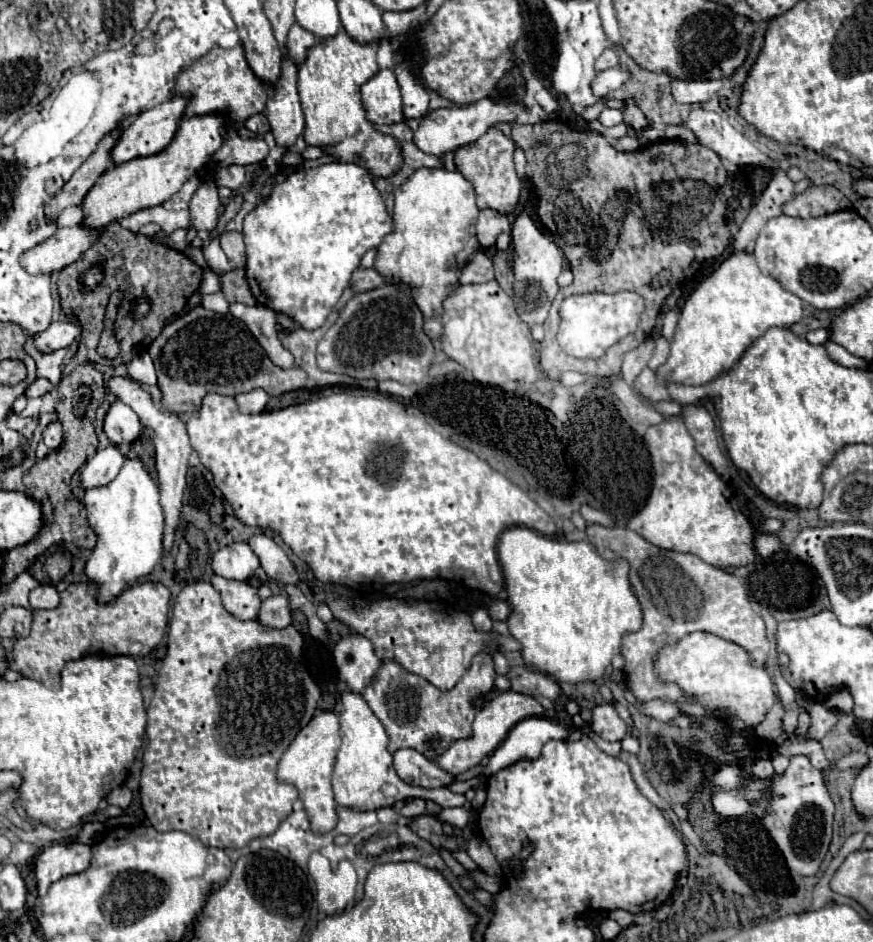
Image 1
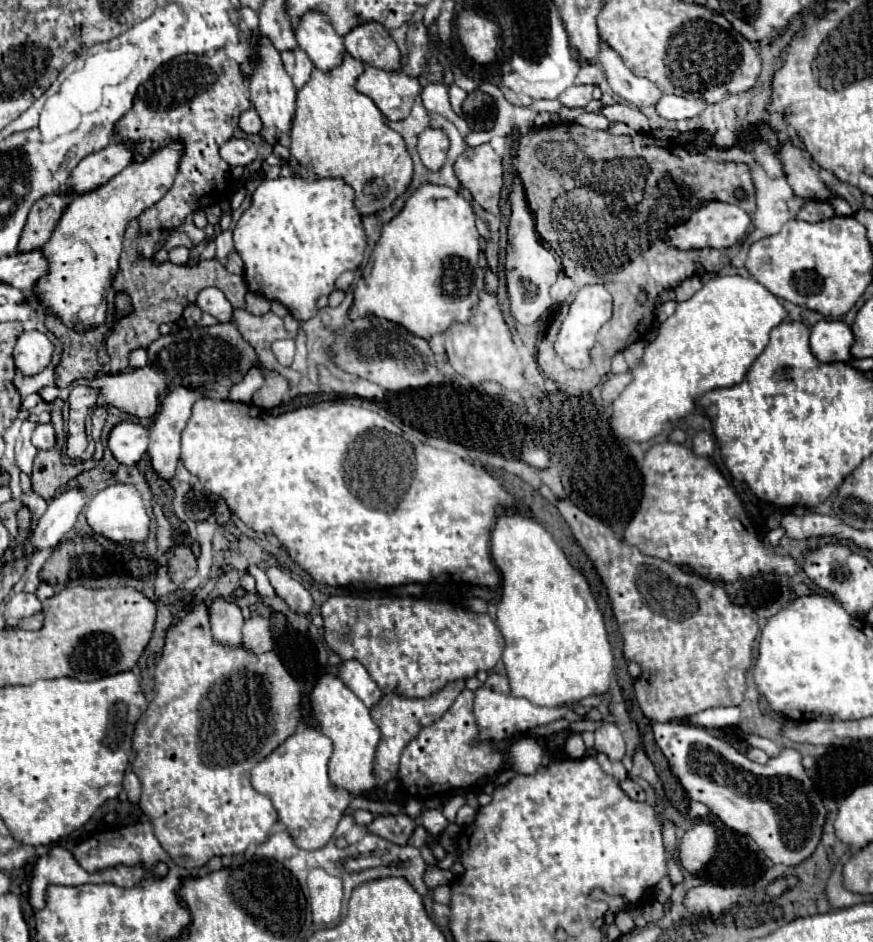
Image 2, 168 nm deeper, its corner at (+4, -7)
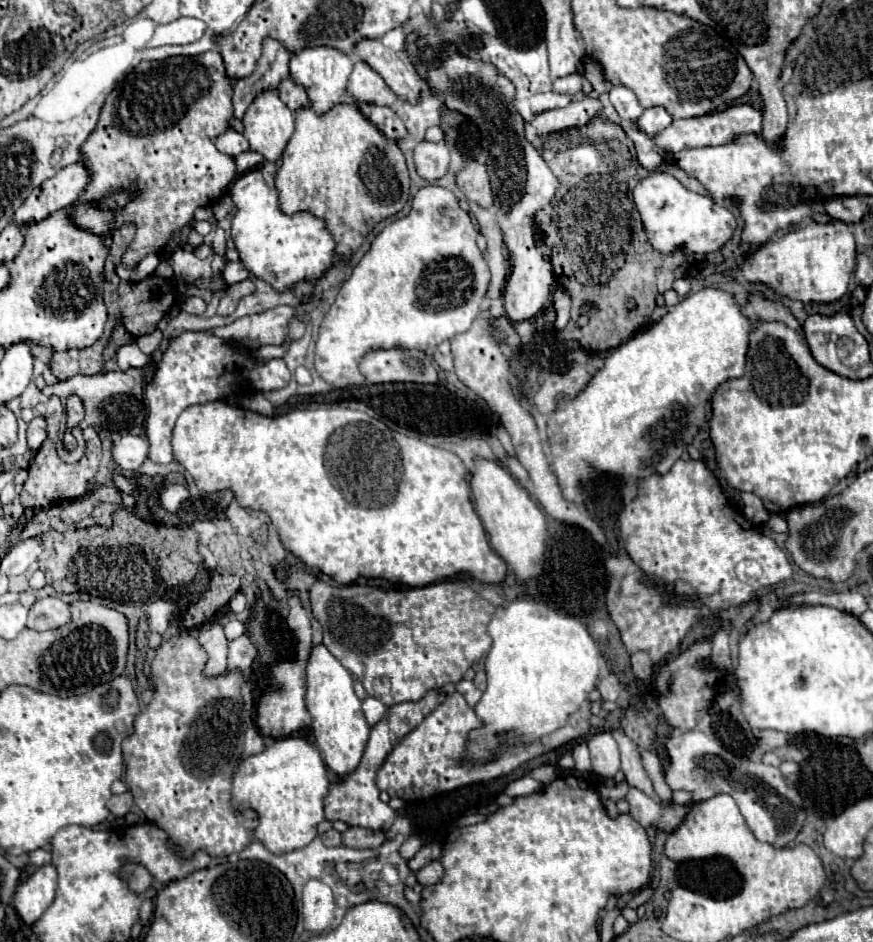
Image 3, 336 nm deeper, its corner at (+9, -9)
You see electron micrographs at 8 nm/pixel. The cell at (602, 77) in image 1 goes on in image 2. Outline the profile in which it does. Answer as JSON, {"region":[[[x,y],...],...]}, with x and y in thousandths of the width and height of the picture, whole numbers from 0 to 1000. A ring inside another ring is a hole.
{"region":[[[659,90],[652,92],[640,107],[649,114],[670,114],[679,105],[679,90]]]}

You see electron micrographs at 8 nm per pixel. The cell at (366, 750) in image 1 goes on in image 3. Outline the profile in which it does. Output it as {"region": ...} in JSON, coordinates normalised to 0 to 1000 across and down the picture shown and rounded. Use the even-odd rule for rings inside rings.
{"region":[[[369,683],[357,687],[351,714],[353,714],[351,746],[357,759],[357,778],[362,782],[362,791],[373,812],[385,823],[401,821],[412,810],[412,804],[417,799],[417,793],[424,780],[424,770],[415,757],[412,742],[408,740],[405,729],[403,729],[403,717]]]}

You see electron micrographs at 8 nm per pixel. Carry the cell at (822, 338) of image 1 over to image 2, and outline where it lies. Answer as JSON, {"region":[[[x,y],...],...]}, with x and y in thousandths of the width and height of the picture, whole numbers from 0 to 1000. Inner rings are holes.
{"region":[[[938,341],[929,349],[929,373],[938,383],[975,383],[973,368],[977,364],[975,347],[963,341]]]}

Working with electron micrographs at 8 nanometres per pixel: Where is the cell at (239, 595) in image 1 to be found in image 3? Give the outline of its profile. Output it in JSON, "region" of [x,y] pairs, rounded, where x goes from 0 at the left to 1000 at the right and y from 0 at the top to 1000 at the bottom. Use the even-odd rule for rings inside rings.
{"region":[[[241,661],[231,666],[227,672],[227,683],[236,691],[238,702],[234,706],[234,717],[236,719],[250,719],[259,714],[259,693],[261,693],[261,680],[257,676],[254,663]]]}

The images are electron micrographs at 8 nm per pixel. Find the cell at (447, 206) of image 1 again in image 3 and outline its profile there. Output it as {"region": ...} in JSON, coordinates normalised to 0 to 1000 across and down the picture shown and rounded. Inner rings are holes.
{"region":[[[490,196],[486,201],[481,201],[474,209],[474,218],[472,218],[472,224],[463,230],[463,232],[456,232],[451,235],[447,241],[440,241],[438,247],[431,249],[431,254],[426,256],[426,262],[424,266],[412,275],[412,279],[408,281],[403,294],[392,303],[392,307],[387,309],[387,315],[385,320],[380,322],[380,326],[376,328],[373,337],[369,339],[369,345],[367,345],[367,351],[364,351],[364,360],[362,360],[362,379],[360,379],[360,390],[364,394],[364,398],[378,407],[383,413],[389,413],[389,411],[399,411],[399,409],[415,409],[417,407],[417,398],[412,396],[410,387],[412,387],[412,381],[426,373],[426,370],[479,370],[488,377],[495,377],[499,373],[499,368],[509,362],[509,360],[518,360],[520,356],[525,354],[532,354],[536,351],[536,347],[541,345],[543,337],[548,334],[550,330],[550,322],[559,309],[559,298],[561,298],[561,290],[559,290],[559,281],[545,260],[545,241],[538,232],[538,228],[534,224],[529,224],[525,220],[525,213],[522,209],[518,207],[518,203],[509,201],[509,199],[499,199],[499,196]]]}

